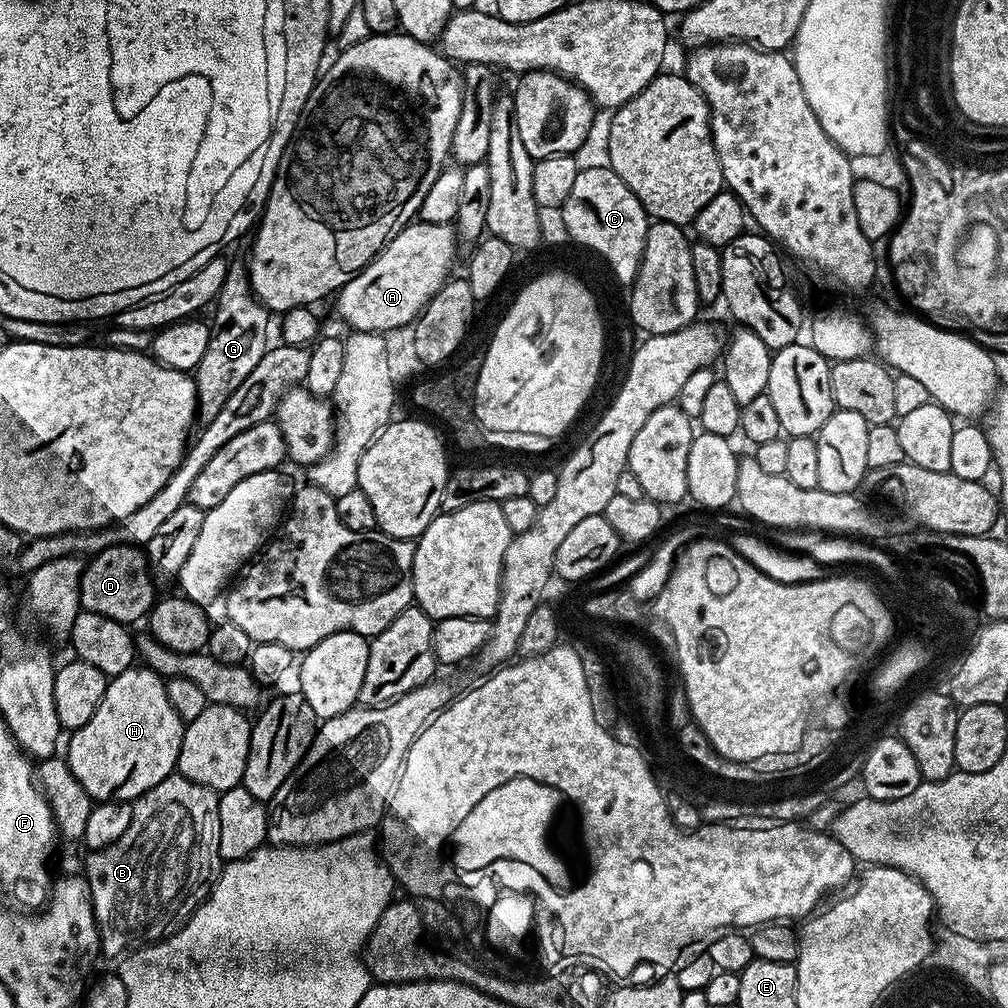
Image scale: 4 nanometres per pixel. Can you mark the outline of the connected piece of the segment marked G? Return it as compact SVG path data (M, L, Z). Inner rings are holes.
M229 263L226 282L216 296L214 309L216 313L210 316L210 346L206 346L206 354L202 354L202 362L194 370L196 381L196 402L198 416L201 421L207 422L226 406L230 394L246 382L250 370L262 362L268 352L268 319L270 313L264 304L254 295L248 281L248 270L243 263Z

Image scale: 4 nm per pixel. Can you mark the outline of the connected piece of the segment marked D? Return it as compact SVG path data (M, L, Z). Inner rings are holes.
M113 544L85 563L80 579L80 607L83 611L114 618L114 622L132 626L135 620L143 621L152 611L158 593L152 585L154 573L148 567L148 557L139 547L130 544Z

